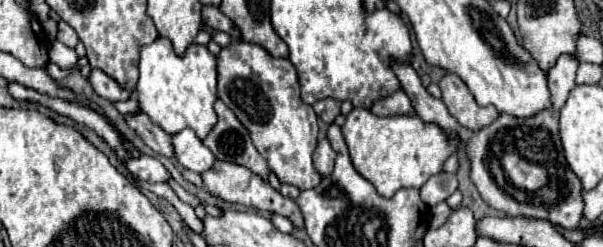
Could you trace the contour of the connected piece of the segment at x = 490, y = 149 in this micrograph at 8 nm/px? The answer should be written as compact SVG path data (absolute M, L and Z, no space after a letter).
M393 59L391 69L397 75L401 89L411 99L415 113L423 121L437 123L451 137L455 137L455 133L461 137L461 143L465 145L471 159L471 179L477 185L485 203L507 215L547 219L567 231L575 231L579 227L583 215L581 181L565 161L565 153L559 141L559 123L551 111L545 109L543 113L525 119L503 113L491 125L479 131L463 129L449 115L443 101L433 99L427 93L427 89L421 85L417 71L409 63L399 63Z

